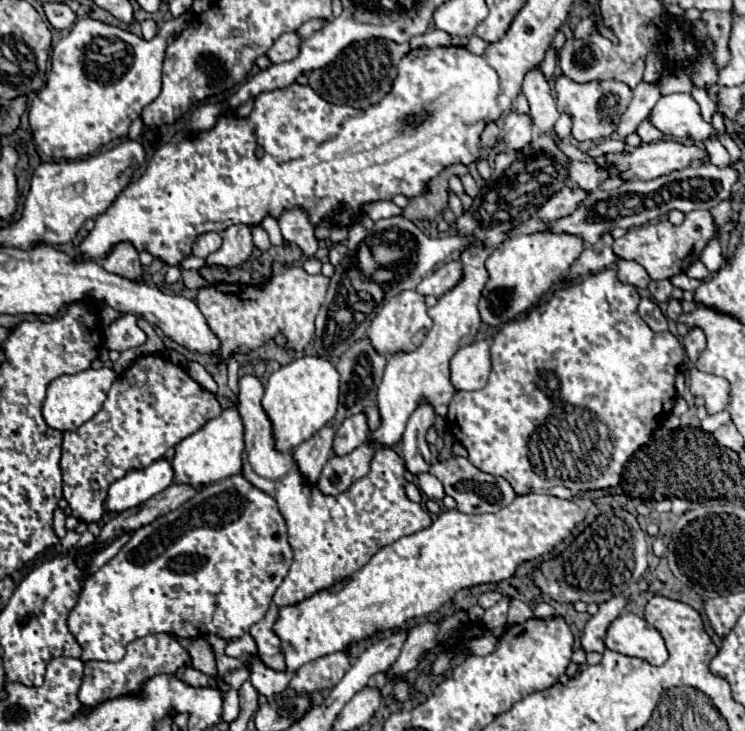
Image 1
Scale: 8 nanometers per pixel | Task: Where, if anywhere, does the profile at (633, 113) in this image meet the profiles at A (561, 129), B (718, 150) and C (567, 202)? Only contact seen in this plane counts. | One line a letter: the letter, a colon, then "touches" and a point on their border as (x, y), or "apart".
A: apart
B: apart
C: apart

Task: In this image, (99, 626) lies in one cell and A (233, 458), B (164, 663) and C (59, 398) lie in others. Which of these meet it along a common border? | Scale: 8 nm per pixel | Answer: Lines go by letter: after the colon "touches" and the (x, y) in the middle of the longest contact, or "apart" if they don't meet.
A: touches (220, 480)
B: touches (128, 644)
C: apart

